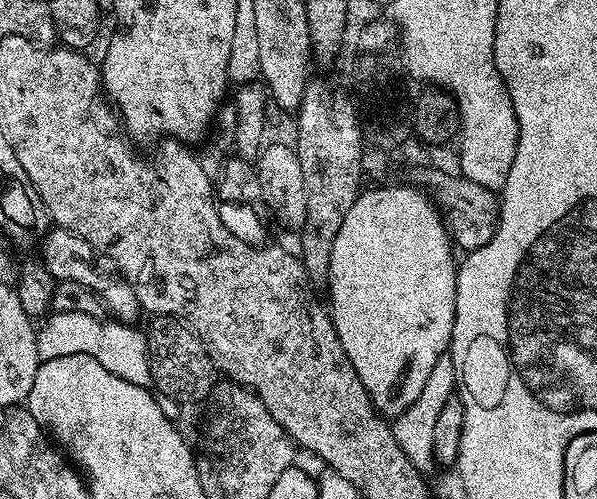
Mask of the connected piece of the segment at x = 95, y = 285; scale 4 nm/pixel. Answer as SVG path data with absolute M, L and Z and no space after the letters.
M51 228L41 242L41 264L58 281L75 281L84 287L88 287L102 300L107 314L119 323L134 323L138 316L143 316L144 310L136 299L136 291L123 279L121 273L114 267L114 262L109 261L100 251L92 247L80 235L69 233L66 229Z

